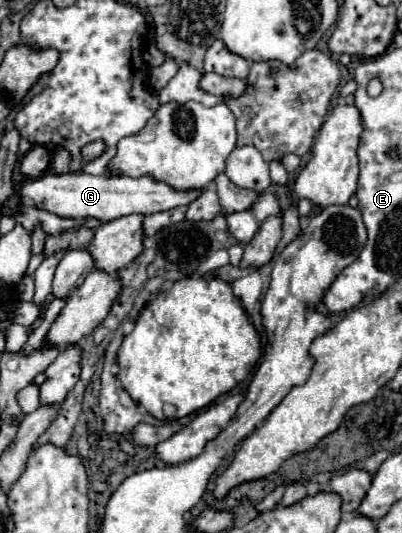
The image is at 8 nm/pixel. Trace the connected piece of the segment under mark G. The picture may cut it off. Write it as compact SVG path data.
M51 172L37 180L27 180L21 188L21 196L33 202L37 208L47 210L57 216L67 218L95 218L109 222L127 214L157 214L177 206L187 206L201 196L201 190L175 190L173 186L155 180L153 176L91 176L91 174L63 174L55 176Z

